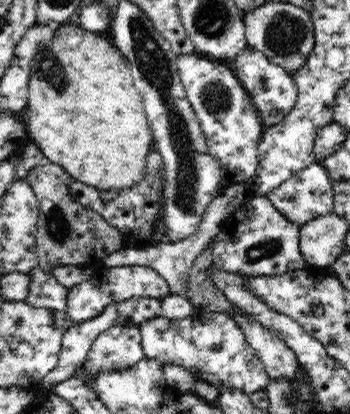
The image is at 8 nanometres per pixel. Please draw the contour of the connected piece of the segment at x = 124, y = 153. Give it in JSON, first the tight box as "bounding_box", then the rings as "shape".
{"bounding_box":[24,22,154,190],"shape":[[[68,22],[63,25],[55,26],[52,32],[53,37],[49,41],[49,44],[46,47],[40,48],[32,58],[28,88],[29,96],[26,103],[27,109],[24,113],[29,140],[36,143],[40,149],[42,149],[44,156],[47,157],[48,163],[60,165],[71,175],[74,181],[80,181],[81,183],[85,183],[85,185],[97,187],[97,189],[101,190],[130,189],[130,187],[136,185],[136,182],[141,182],[142,179],[144,179],[146,161],[148,155],[153,150],[154,142],[151,126],[148,123],[146,115],[146,109],[144,109],[143,99],[134,85],[134,79],[132,79],[132,72],[130,71],[130,67],[128,67],[128,62],[124,54],[120,52],[120,49],[116,48],[116,45],[112,43],[112,39],[107,35],[97,34],[92,32],[92,30],[86,30],[77,23]]]}

